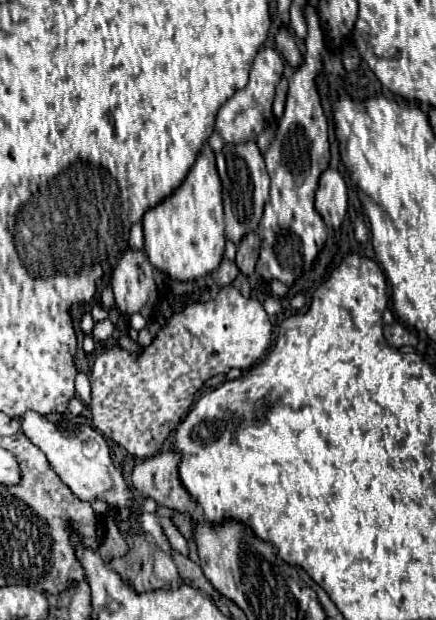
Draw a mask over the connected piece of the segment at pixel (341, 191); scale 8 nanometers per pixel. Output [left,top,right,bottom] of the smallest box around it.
[315,168,347,228]

